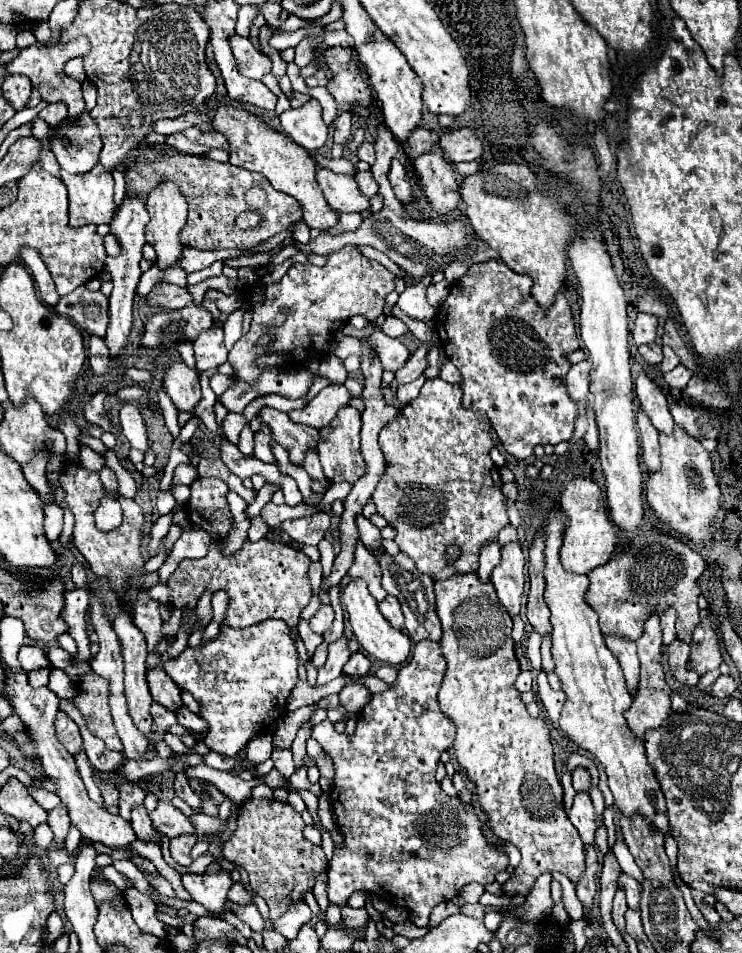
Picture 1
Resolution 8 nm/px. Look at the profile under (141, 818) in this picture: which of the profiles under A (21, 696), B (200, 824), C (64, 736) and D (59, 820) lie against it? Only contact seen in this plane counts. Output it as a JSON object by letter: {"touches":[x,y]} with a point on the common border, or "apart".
{"A":{"touches":[133,829]},"B":"apart","C":"apart","D":"apart"}

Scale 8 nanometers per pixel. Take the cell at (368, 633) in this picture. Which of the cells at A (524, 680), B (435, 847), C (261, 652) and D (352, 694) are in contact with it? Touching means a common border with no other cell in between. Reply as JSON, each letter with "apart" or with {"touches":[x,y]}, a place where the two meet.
{"A":"apart","B":{"touches":[409,656]},"C":"apart","D":"apart"}

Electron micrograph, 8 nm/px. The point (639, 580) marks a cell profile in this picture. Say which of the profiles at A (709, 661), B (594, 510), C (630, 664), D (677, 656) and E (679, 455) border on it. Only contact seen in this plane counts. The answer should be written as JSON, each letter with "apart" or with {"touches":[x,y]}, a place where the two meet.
{"A":{"touches":[692,631]},"B":{"touches":[605,563]},"C":{"touches":[620,634]},"D":{"touches":[683,641]},"E":{"touches":[675,535]}}

